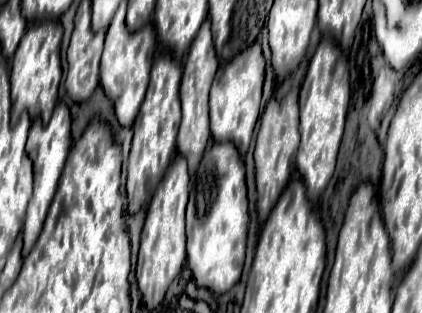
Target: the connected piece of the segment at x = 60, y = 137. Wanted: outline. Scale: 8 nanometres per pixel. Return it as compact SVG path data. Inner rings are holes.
M58 102L48 124L44 124L42 120L32 120L30 132L28 132L28 142L26 142L26 152L34 164L34 194L30 198L28 204L28 212L26 212L26 222L24 222L24 256L30 252L30 248L34 246L40 230L42 230L42 222L46 218L48 206L52 202L52 196L56 192L56 184L58 178L62 174L68 150L70 150L72 138L70 138L70 110L64 102Z

